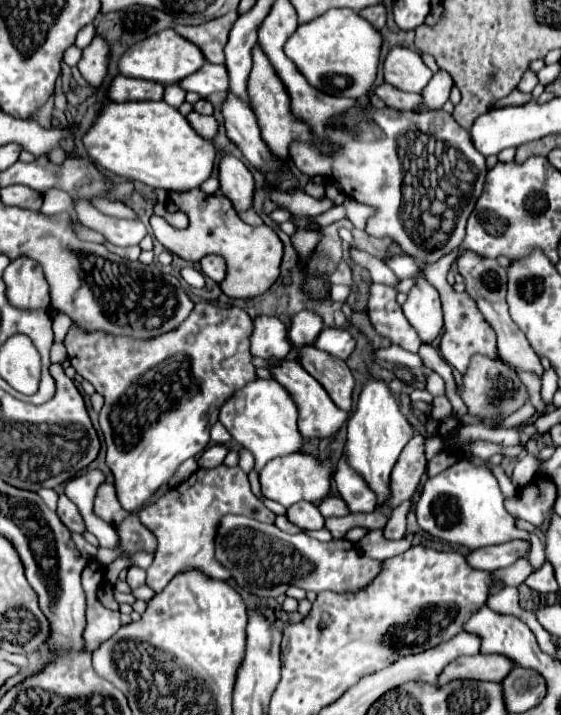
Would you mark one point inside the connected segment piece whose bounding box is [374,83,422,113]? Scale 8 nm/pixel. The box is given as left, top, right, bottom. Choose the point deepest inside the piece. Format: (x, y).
(393, 97)

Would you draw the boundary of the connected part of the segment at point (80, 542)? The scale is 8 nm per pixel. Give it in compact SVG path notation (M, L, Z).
M73 533L71 534L72 540L74 541L78 551L82 553L82 556L87 560L92 560L96 558L98 548L88 543L81 534Z

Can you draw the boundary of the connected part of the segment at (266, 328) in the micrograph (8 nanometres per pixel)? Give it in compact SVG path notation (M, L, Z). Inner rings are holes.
M268 315L254 317L254 331L250 335L252 355L268 359L268 357L286 357L290 353L288 343L284 341L286 327Z

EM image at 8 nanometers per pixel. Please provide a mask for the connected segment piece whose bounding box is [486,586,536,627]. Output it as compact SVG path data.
M506 586L498 595L494 597L488 597L488 607L492 607L494 611L500 611L500 613L510 613L510 615L516 615L520 617L524 623L530 623L530 627L536 625L536 617L532 611L524 609L520 605L519 592L517 587Z

